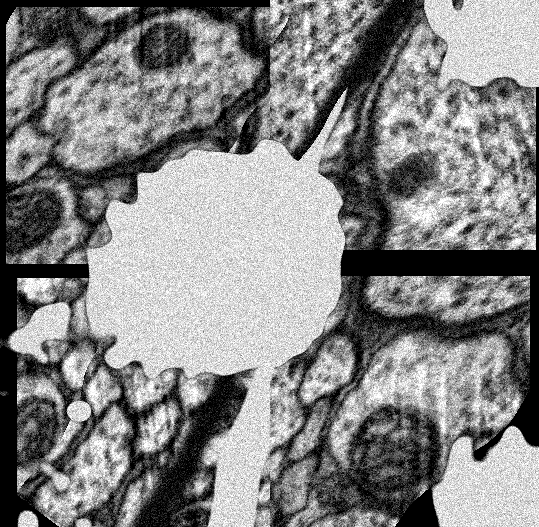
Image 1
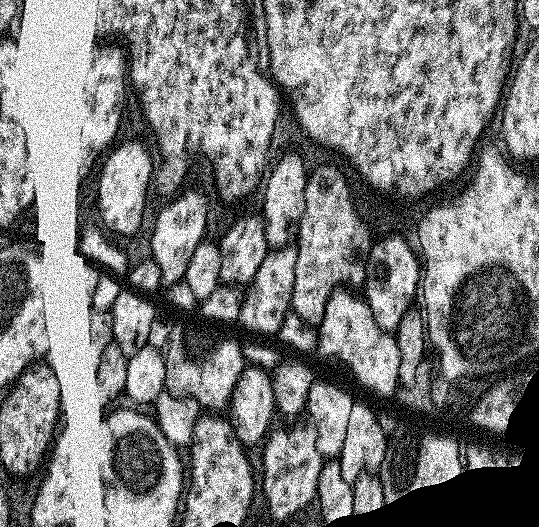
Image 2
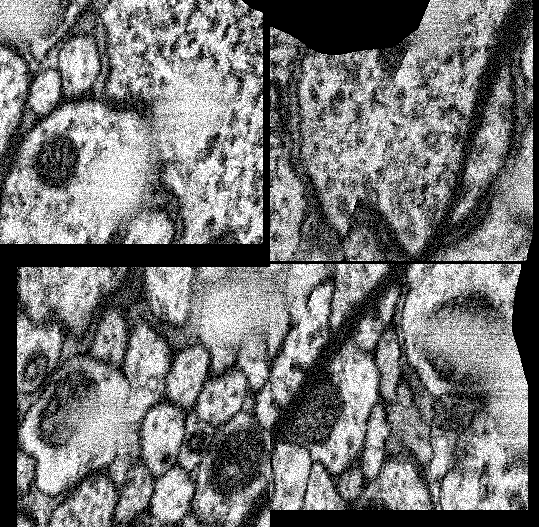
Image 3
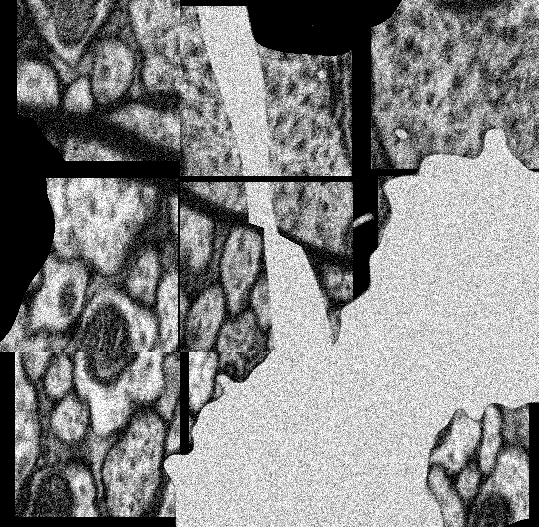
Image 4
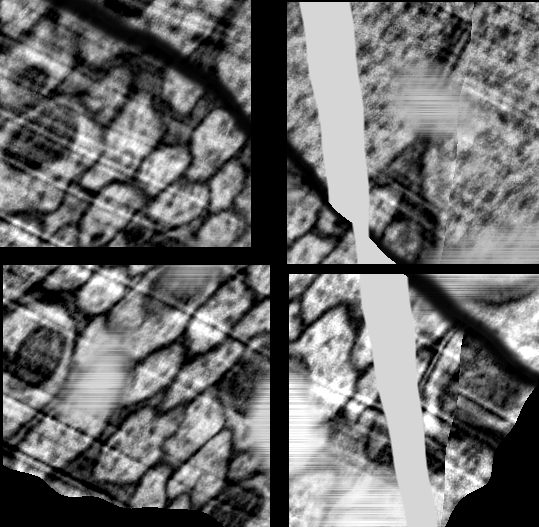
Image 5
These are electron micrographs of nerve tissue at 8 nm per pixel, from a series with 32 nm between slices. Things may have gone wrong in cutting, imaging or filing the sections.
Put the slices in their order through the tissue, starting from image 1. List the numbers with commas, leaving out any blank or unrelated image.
1, 4, 3, 5, 2

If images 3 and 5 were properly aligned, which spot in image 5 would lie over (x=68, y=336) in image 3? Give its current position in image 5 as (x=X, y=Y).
(x=75, y=70)

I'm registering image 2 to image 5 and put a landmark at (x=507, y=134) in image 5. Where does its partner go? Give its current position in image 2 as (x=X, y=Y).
(x=373, y=74)

